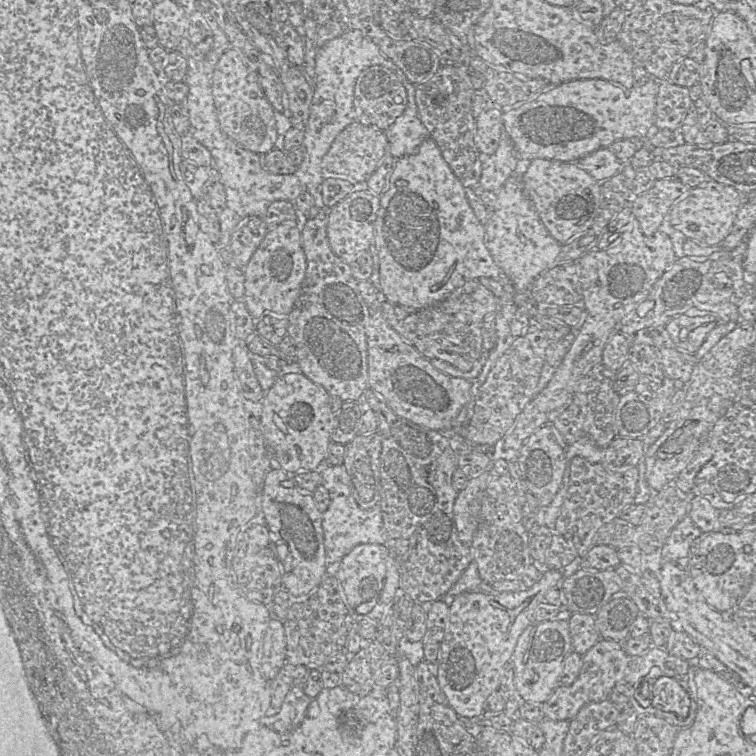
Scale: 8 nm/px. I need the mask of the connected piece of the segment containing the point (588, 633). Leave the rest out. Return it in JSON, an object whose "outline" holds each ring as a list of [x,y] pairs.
{"outline":[[[572,613],[568,623],[572,648],[581,656],[601,639],[593,615]]]}

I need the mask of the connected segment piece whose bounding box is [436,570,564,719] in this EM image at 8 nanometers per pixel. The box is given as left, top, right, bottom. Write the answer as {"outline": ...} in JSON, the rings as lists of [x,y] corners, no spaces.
{"outline":[[[548,570],[542,574],[541,578],[530,588],[523,591],[517,592],[502,592],[498,594],[487,594],[481,592],[463,592],[457,595],[455,598],[449,600],[450,614],[448,626],[441,643],[439,657],[436,663],[436,677],[440,688],[444,692],[450,706],[457,713],[459,717],[469,718],[469,719],[480,719],[484,712],[484,704],[487,699],[499,688],[500,680],[503,672],[503,668],[506,662],[511,659],[515,646],[517,644],[518,638],[523,633],[523,631],[532,623],[540,623],[534,621],[534,612],[536,607],[543,601],[544,595],[552,588],[558,587],[562,582],[564,576],[559,570]]]}

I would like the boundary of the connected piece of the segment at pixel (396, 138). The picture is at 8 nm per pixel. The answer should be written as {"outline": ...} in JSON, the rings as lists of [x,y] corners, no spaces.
{"outline":[[[393,72],[407,91],[407,105],[404,113],[385,131],[388,140],[388,155],[400,159],[414,154],[430,134],[418,116],[415,100],[416,85]]]}

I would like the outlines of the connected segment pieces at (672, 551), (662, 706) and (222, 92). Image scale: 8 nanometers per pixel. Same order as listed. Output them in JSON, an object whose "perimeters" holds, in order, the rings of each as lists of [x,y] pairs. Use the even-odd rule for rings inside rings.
{"perimeters":[[[[686,515],[676,524],[664,542],[661,548],[663,560],[677,564],[686,570],[686,565],[690,559],[690,544],[701,534],[701,530]]],[[[660,676],[652,686],[652,704],[664,712],[671,712],[678,718],[686,718],[689,713],[690,700],[686,691],[673,678]]],[[[230,47],[217,62],[212,74],[212,96],[223,132],[241,147],[259,155],[275,148],[278,134],[275,110],[266,99],[256,76],[239,51]]]]}

